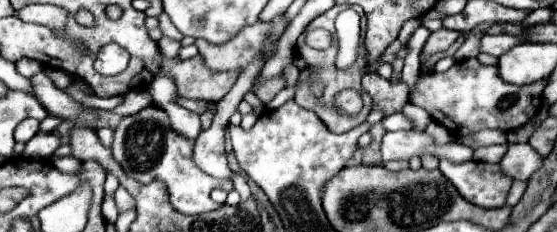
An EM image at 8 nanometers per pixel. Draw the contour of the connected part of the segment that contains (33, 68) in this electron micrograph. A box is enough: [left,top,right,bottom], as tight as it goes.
[16,58,42,78]

